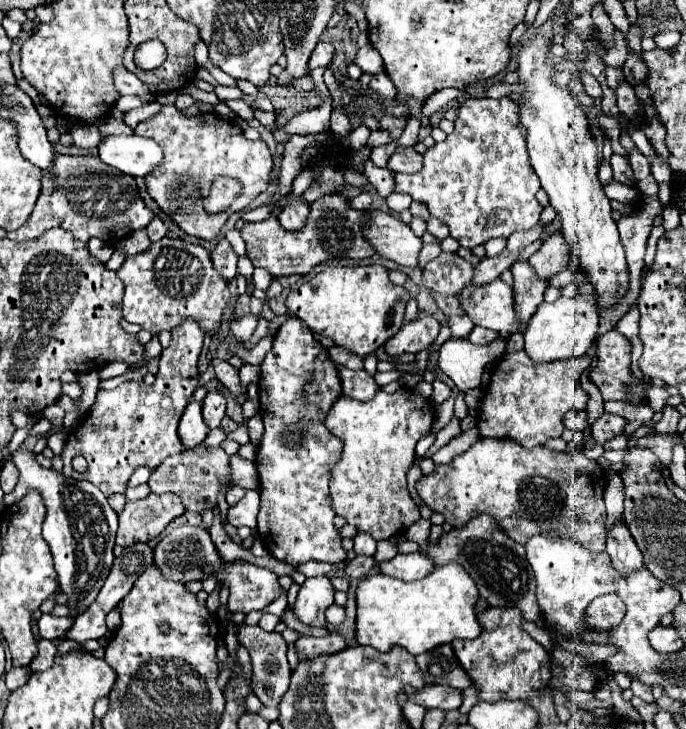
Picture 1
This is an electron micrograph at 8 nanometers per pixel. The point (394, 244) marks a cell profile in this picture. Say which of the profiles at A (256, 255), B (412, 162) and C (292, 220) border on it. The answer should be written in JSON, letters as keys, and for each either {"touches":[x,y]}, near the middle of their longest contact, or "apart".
{"A":{"touches":[364,235]},"B":"apart","C":"apart"}

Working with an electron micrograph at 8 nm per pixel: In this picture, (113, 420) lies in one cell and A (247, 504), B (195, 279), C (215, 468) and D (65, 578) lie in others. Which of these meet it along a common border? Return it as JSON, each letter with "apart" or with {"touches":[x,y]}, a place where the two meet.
{"A":"apart","B":{"touches":[194,320]},"C":{"touches":[166,457]},"D":{"touches":[86,480]}}

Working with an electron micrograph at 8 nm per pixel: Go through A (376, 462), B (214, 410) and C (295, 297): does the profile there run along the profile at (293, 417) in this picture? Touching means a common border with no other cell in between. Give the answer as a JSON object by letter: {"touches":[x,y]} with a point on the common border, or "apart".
{"A":{"touches":[339,456]},"B":"apart","C":{"touches":[303,324]}}

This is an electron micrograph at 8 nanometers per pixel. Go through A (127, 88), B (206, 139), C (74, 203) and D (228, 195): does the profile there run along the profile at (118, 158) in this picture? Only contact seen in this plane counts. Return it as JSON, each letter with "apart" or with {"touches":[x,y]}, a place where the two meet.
{"A":"apart","B":{"touches":[156,144]},"C":{"touches":[114,167]},"D":"apart"}

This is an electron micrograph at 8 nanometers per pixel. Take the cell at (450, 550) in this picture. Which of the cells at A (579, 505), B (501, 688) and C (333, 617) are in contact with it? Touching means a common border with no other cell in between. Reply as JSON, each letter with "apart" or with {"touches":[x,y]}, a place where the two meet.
{"A":{"touches":[496,524]},"B":{"touches":[507,608]},"C":"apart"}

